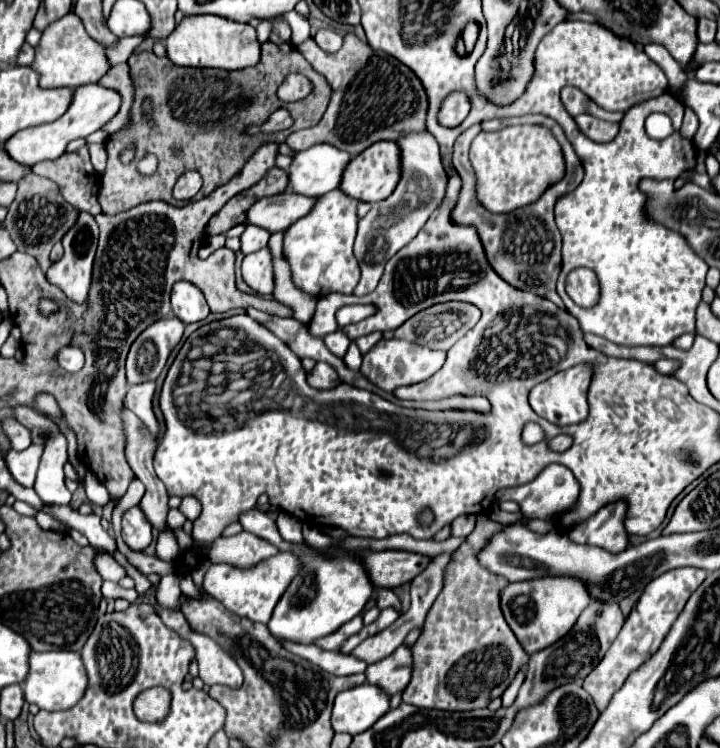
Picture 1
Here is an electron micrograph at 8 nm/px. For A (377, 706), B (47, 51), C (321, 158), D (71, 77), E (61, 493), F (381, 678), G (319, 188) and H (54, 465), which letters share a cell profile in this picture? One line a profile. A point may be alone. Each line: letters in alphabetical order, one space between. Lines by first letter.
A
B D
C G
E H
F

